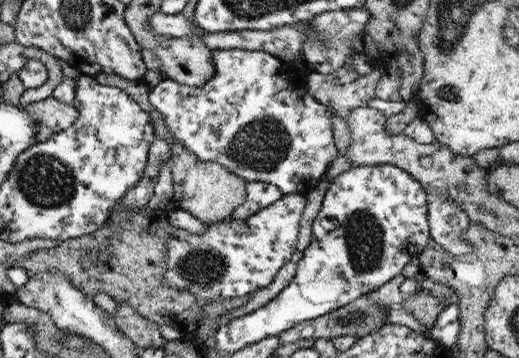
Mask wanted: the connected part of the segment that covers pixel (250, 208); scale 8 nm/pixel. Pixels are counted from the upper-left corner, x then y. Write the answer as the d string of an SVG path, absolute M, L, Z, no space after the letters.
M264 181L247 182L248 195L245 197L245 203L240 204L232 213L233 219L239 219L254 215L257 211L276 203L282 196L281 189L272 183Z

